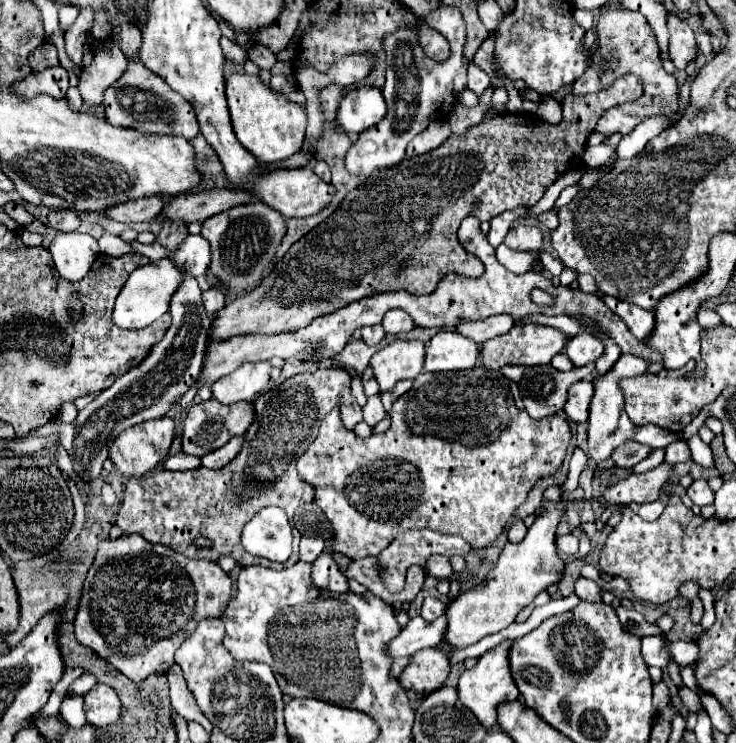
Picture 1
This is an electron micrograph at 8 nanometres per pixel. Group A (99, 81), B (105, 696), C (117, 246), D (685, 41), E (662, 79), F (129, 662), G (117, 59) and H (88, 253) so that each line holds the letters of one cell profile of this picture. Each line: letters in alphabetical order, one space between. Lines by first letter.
A G
B
C
D
E
F
H

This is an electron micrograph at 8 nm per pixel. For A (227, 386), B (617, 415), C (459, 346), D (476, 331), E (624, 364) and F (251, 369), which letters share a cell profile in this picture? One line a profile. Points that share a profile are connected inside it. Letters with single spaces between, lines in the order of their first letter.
A F
B E
C
D

